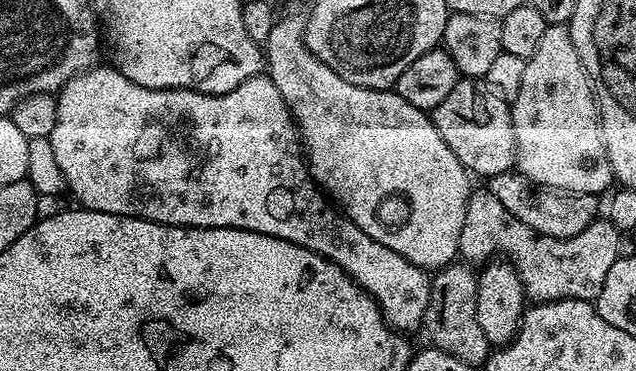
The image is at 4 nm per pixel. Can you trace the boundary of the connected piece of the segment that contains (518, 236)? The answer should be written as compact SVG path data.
M488 188L475 189L464 212L464 228L460 228L459 255L463 259L505 256L516 268L526 297L531 303L555 302L561 298L575 298L585 302L597 299L604 288L604 279L612 264L620 257L620 232L609 220L596 220L571 238L544 236L528 224L516 220Z

